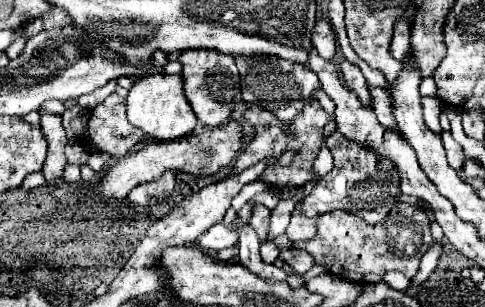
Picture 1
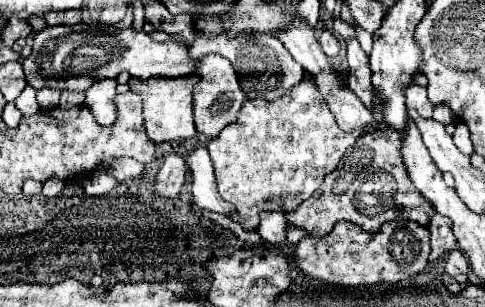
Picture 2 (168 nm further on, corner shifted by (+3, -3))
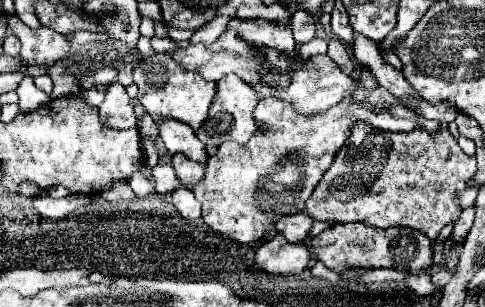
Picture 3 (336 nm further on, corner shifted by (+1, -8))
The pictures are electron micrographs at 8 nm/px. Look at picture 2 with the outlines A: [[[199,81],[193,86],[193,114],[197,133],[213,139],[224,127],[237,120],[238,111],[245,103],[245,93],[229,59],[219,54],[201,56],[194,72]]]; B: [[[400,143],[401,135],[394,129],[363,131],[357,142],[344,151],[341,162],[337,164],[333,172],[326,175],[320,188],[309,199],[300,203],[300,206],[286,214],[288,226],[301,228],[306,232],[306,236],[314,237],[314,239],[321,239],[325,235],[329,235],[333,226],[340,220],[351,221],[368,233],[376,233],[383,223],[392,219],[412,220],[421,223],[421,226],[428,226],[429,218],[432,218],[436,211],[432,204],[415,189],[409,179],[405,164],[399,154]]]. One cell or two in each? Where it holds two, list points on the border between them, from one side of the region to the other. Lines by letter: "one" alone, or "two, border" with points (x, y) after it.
A: one
B: one

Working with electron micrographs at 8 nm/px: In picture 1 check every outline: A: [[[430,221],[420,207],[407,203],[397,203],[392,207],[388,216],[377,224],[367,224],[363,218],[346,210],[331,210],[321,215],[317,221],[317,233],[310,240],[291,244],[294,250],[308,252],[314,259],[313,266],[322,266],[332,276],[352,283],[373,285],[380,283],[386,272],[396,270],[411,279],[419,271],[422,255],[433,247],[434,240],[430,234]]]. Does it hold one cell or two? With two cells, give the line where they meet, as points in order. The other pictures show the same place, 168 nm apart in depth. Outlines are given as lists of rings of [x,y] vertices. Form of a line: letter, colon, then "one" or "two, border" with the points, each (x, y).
A: one

